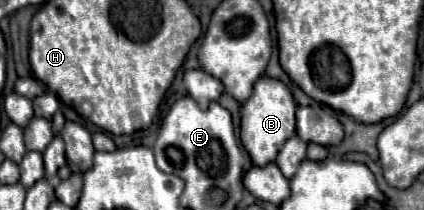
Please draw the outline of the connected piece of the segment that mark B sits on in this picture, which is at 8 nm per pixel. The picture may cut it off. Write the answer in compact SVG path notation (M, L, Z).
M262 76L262 80L258 80L258 84L254 84L254 92L252 92L250 100L246 100L242 104L240 140L256 166L266 166L266 164L274 162L282 144L290 136L296 134L294 110L296 110L296 102L292 98L292 92L280 80Z

